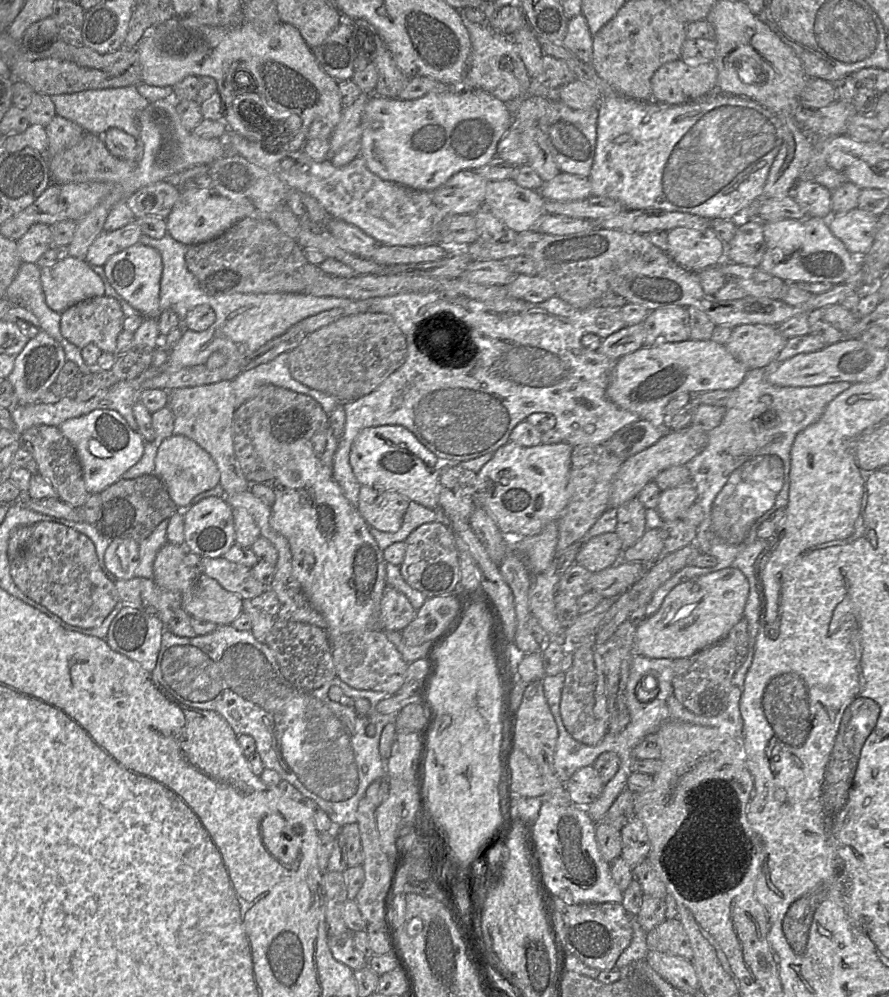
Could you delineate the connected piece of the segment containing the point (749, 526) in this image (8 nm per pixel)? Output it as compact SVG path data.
M764 368L747 371L743 381L731 391L721 423L707 432L708 441L705 448L685 464L697 491L696 502L704 512L704 519L697 528L694 544L699 552L713 556L716 564L709 568L687 565L676 572L654 592L646 605L647 618L658 611L665 597L678 584L731 567L735 558L758 539L759 525L779 508L786 508L790 482L790 452L796 435L814 424L828 403L852 385L841 381L811 387L781 387L770 384L766 379L766 372L767 369Z

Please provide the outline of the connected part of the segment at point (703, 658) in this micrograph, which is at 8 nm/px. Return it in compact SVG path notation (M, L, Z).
M743 617L722 640L686 658L673 660L673 688L676 699L688 711L701 716L716 716L724 711L732 679L748 652L748 624Z

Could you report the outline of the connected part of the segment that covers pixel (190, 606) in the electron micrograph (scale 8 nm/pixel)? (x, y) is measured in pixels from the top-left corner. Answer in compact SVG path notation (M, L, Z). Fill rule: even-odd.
M202 573L195 583L182 593L181 608L191 617L219 625L231 624L242 612L243 599L236 593L223 588L215 579Z

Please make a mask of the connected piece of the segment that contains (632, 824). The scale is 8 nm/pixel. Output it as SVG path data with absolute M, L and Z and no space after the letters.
M636 817L621 829L621 857L634 869L648 855L650 841L644 824Z

